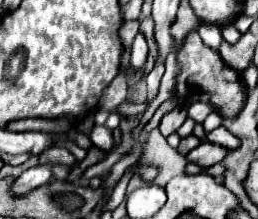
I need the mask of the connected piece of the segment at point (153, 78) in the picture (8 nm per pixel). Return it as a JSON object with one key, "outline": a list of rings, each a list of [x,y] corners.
{"outline":[[[155,63],[155,67],[151,69],[151,73],[147,75],[145,83],[147,83],[147,91],[149,91],[149,101],[157,95],[159,91],[159,81],[161,81],[161,75],[163,75],[163,65],[161,63]]]}

